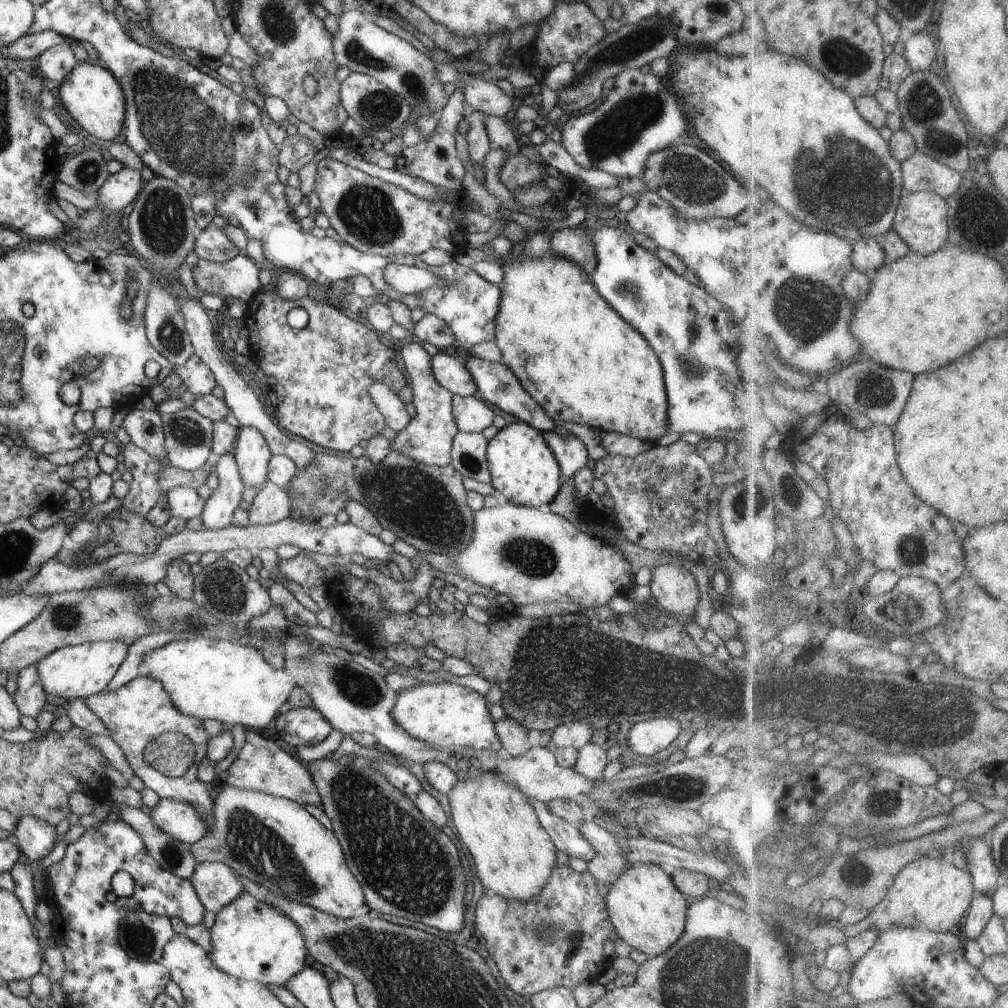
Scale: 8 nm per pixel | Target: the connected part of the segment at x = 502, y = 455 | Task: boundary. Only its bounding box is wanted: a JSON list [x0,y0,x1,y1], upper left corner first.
[487,422,561,508]

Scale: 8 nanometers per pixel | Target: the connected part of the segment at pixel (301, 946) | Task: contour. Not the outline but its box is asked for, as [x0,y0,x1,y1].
[210,891,310,986]

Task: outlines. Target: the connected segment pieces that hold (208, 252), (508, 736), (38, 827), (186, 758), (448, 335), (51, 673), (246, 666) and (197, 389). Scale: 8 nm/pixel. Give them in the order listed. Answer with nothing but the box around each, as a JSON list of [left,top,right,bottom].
[[193,229,242,263],[494,718,531,757],[10,815,59,861],[142,731,195,777],[412,314,455,352],[36,640,128,701],[139,635,294,732],[173,353,217,397]]

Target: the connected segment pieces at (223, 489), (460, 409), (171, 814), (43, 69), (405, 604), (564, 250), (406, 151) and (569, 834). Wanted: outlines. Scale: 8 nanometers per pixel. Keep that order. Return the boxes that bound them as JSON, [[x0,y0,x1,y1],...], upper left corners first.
[[201,452,245,529],[452,395,494,433],[150,797,209,843],[35,43,79,82],[368,569,430,613],[551,225,597,275],[397,87,467,191],[529,799,597,861]]

